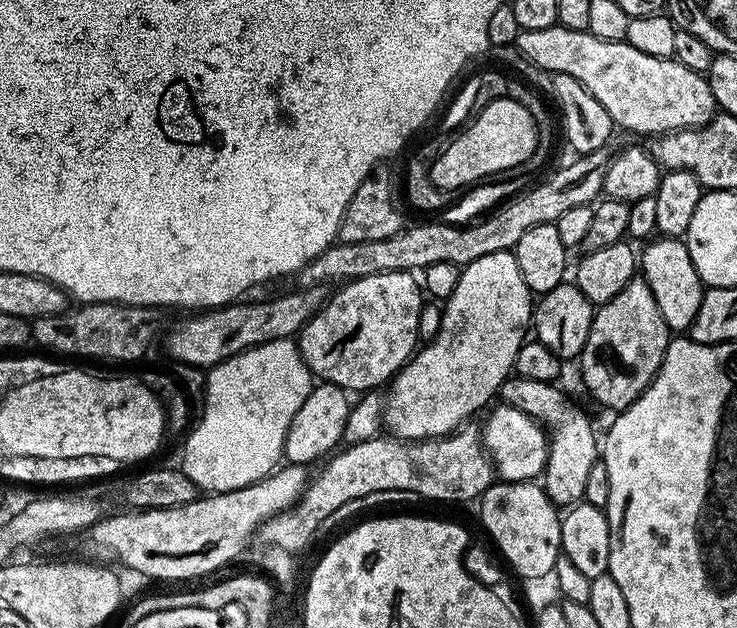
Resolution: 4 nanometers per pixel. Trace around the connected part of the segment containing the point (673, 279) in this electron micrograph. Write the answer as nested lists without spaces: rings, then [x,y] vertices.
[[[656,238],[645,243],[643,248],[638,256],[638,268],[654,294],[654,302],[658,302],[658,310],[666,326],[673,333],[687,333],[694,322],[694,314],[698,314],[698,306],[702,306],[706,291],[698,270],[694,270],[687,243],[680,238]]]

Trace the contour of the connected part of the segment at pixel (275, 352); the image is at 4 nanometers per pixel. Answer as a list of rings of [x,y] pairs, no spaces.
[[[292,338],[266,342],[250,354],[232,356],[213,372],[212,395],[204,398],[204,413],[196,429],[194,424],[187,433],[182,463],[183,472],[208,494],[257,484],[276,471],[284,454],[286,430],[314,387],[313,374]]]

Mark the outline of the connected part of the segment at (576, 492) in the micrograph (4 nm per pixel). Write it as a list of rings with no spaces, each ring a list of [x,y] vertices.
[[[512,374],[504,381],[498,396],[503,403],[522,410],[537,424],[546,426],[550,435],[548,436],[548,461],[542,473],[542,487],[544,492],[552,499],[553,504],[571,506],[581,503],[584,499],[586,478],[590,474],[590,466],[594,466],[594,462],[598,459],[598,436],[592,433],[592,424],[588,421],[587,414],[562,389],[556,387],[560,386],[555,383],[547,384],[546,382],[523,380],[521,376]]]

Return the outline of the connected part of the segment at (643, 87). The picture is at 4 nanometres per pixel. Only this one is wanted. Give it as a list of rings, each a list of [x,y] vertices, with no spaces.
[[[562,27],[547,28],[546,30],[522,30],[518,34],[514,45],[532,64],[545,68],[548,74],[570,74],[570,78],[578,78],[602,106],[610,114],[613,125],[625,128],[628,132],[652,132],[663,134],[666,132],[680,132],[684,128],[700,128],[712,119],[717,111],[716,99],[707,79],[701,73],[682,66],[675,58],[663,60],[654,58],[650,54],[642,54],[642,50],[634,50],[627,42],[606,42],[591,36],[587,32],[566,30]]]

